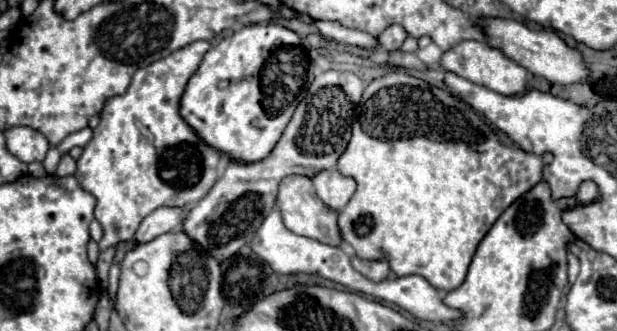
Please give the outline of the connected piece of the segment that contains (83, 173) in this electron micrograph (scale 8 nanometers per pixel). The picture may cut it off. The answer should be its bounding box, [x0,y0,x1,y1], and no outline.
[76,41,220,249]

